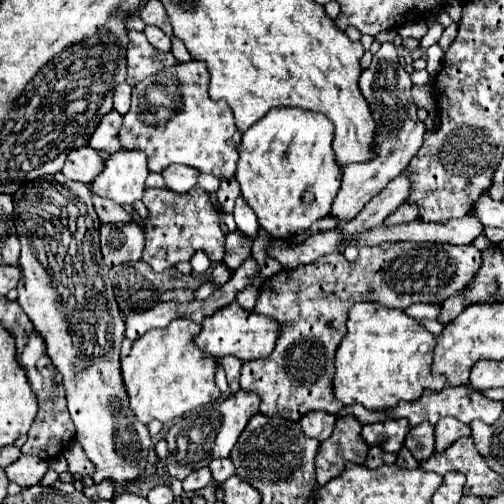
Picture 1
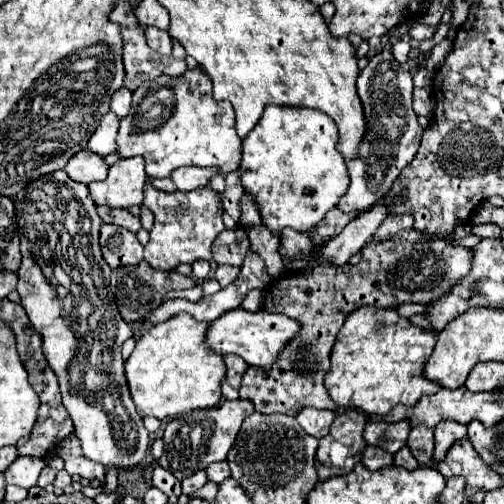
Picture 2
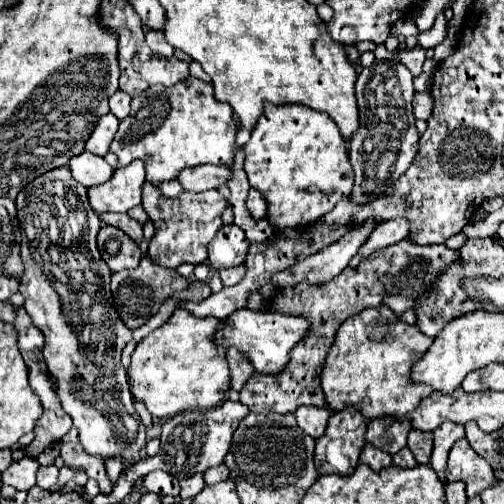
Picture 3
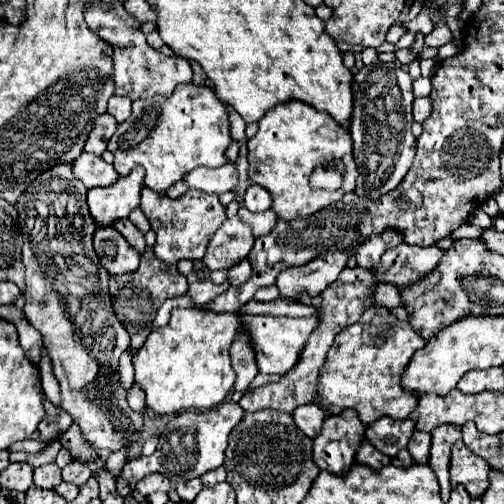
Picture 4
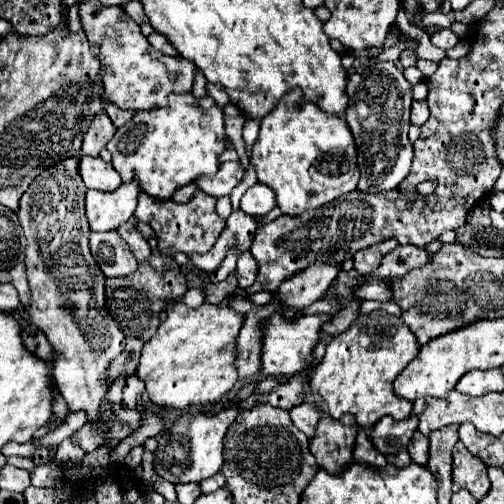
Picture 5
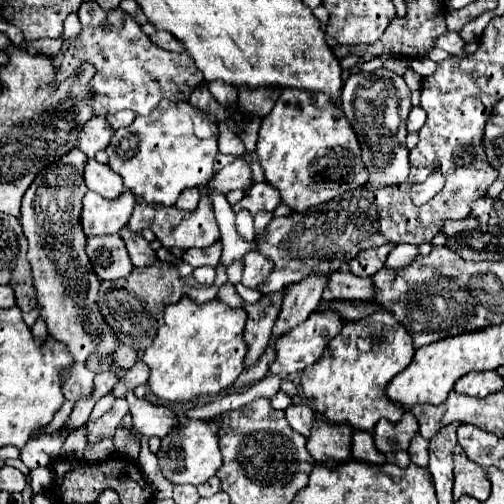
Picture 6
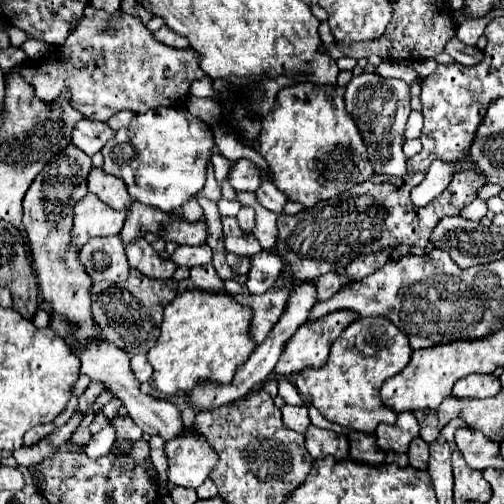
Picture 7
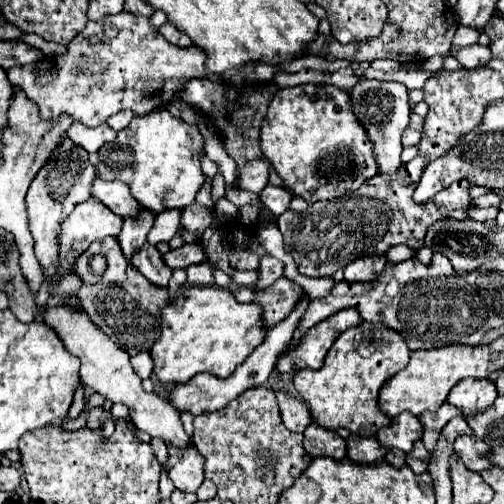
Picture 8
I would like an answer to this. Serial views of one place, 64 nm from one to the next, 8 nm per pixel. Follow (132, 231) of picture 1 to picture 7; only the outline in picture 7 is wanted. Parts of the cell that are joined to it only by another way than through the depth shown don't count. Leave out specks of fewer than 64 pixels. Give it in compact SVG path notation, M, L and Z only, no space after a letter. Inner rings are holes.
M120 236L90 240L80 250L80 262L86 268L92 282L100 282L100 280L122 282L128 278L128 270L130 270L124 244L120 244Z

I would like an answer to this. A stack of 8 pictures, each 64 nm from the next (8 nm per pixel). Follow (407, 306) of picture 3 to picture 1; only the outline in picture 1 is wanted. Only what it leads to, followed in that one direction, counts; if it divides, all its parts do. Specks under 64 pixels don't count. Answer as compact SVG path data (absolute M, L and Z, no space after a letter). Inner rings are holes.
M412 304L410 308L404 310L410 318L422 320L422 318L436 318L438 316L438 306L436 304Z

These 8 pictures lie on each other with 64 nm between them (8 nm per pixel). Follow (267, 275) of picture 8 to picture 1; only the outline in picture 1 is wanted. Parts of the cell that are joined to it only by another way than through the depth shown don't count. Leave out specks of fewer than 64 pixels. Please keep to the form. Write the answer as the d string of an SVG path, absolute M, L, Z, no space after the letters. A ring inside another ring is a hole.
M218 264L218 266L212 270L212 282L214 282L216 286L226 284L226 282L230 280L230 276L232 276L232 270L230 270L228 266L224 266L224 264Z

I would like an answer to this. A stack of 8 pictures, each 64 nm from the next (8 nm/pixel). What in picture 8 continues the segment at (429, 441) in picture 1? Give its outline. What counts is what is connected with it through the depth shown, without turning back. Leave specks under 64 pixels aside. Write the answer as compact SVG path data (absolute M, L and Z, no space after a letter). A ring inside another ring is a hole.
M416 442L412 452L406 454L406 466L412 468L412 472L418 472L418 474L428 470L428 452L426 452L422 442Z

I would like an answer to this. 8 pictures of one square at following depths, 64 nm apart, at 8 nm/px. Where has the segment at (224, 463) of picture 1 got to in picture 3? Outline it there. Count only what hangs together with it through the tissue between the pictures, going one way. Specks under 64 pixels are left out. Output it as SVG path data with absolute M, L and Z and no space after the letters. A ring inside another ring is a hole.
M224 464L204 472L204 482L206 484L216 484L216 482L222 482L222 480L228 480L228 468Z

